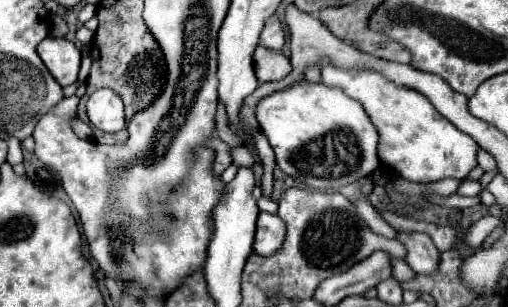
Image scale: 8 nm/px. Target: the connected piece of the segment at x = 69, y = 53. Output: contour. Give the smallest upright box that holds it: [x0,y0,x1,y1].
[38,37,80,87]

